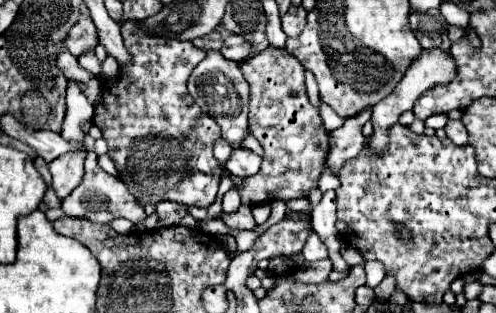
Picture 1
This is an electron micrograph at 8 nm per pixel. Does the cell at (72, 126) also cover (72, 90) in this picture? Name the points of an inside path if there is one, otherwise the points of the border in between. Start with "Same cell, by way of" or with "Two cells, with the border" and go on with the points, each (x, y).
Same cell, by way of (75, 108)

